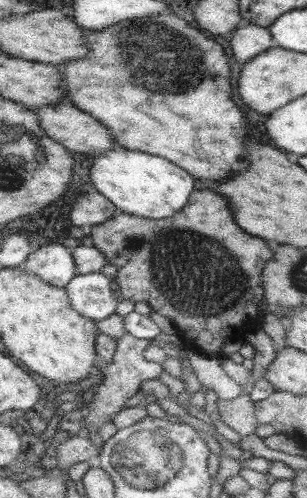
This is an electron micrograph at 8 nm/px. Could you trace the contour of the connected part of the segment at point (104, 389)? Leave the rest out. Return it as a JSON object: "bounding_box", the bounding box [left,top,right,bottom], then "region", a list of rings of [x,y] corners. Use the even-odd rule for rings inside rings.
{"bounding_box":[84,334,165,449],"region":[[[131,334],[122,335],[118,339],[118,349],[115,358],[113,358],[113,363],[107,363],[100,359],[97,365],[97,368],[103,373],[103,379],[95,389],[96,395],[94,399],[87,405],[90,408],[89,416],[84,420],[88,431],[88,434],[85,436],[95,442],[99,449],[102,449],[103,445],[105,445],[105,442],[97,434],[100,425],[109,422],[111,416],[117,415],[131,402],[136,400],[139,397],[143,383],[161,378],[161,375],[165,373],[161,364],[147,361],[143,357],[145,350],[150,347],[149,341],[137,339],[137,337]]]}

